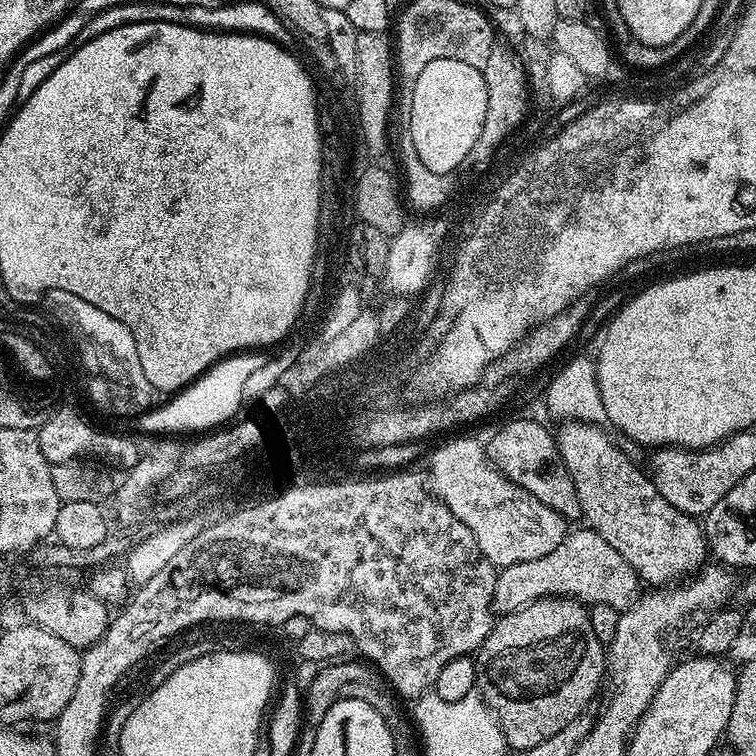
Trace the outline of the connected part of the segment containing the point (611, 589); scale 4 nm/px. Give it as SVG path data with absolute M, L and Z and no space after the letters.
M587 526L565 534L556 549L550 550L550 554L534 558L534 562L518 562L509 568L499 569L495 577L491 607L500 614L517 612L544 596L563 596L588 606L605 603L619 610L627 610L638 596L638 577L630 562L626 562L626 558L622 558L622 554L618 554L618 550L614 550L614 546L602 538L602 534Z

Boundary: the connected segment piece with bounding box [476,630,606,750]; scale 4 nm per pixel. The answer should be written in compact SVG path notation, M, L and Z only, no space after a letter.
M585 631L583 635L578 632L570 632L570 643L580 646L582 653L582 666L578 670L576 664L576 676L560 690L558 696L552 698L542 698L534 702L520 700L520 702L510 702L514 700L508 696L508 692L502 692L494 688L487 673L480 670L476 674L476 688L489 712L495 717L496 724L500 727L500 733L504 735L504 743L509 749L529 748L538 746L538 742L546 742L546 738L554 738L558 730L562 730L568 724L572 724L579 716L585 715L588 703L596 696L596 691L600 688L600 679L606 676L606 648L595 637L592 631Z

